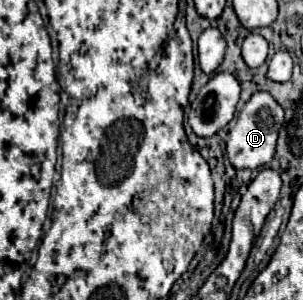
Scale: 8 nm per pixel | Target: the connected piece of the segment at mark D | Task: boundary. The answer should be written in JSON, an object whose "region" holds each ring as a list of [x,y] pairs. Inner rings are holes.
{"region":[[[266,91],[254,93],[250,97],[250,101],[238,113],[236,123],[228,133],[230,137],[226,143],[226,153],[228,153],[230,163],[236,169],[258,169],[258,167],[270,163],[274,157],[274,151],[276,151],[276,139],[278,139],[278,131],[280,131],[282,123],[284,123],[284,111],[278,105],[278,101]]]}

